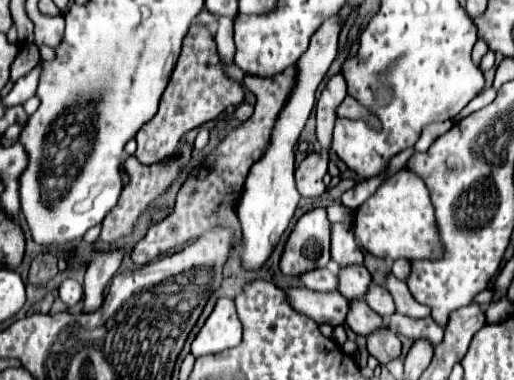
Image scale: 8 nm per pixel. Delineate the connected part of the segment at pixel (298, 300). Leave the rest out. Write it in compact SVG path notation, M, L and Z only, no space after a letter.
M289 288L289 302L295 304L295 310L307 314L319 324L343 326L351 308L351 302L343 298L341 292L327 292L319 294L307 288Z

